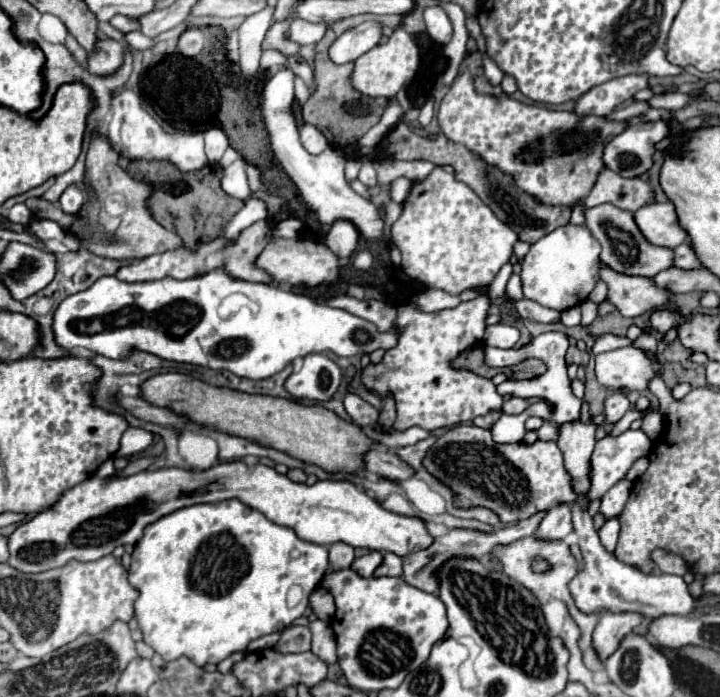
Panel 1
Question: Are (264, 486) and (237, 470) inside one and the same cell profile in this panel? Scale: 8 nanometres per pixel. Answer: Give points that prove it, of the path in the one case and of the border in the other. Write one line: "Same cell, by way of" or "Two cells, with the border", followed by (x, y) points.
Same cell, by way of (248, 483)

